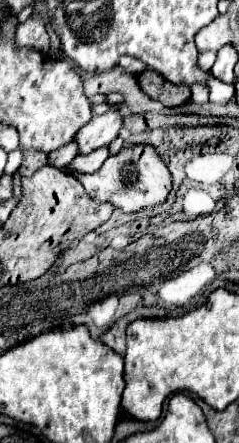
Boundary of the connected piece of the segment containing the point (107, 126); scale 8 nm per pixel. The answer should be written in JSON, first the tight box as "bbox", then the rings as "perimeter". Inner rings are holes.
{"bbox":[75,109,123,155],"perimeter":[[[111,109],[103,115],[93,117],[89,123],[85,123],[77,131],[77,137],[75,137],[78,155],[89,155],[91,151],[95,151],[99,147],[109,145],[119,135],[121,117],[123,115],[119,111]]]}

